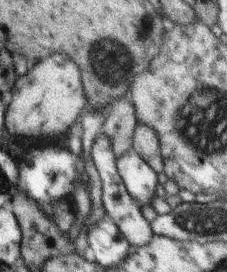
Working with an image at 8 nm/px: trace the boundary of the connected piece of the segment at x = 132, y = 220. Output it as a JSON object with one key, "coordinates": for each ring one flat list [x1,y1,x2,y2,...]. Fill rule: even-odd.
{"coordinates":[[100,133,92,148,92,157,99,171,102,182,102,203,105,207,106,214,114,221,116,227,120,228,121,234,129,241,132,246,146,245,155,234,151,223,148,222,139,203,128,193,127,187,124,185,122,178,117,170,117,159,112,149,111,141,106,135]]}

